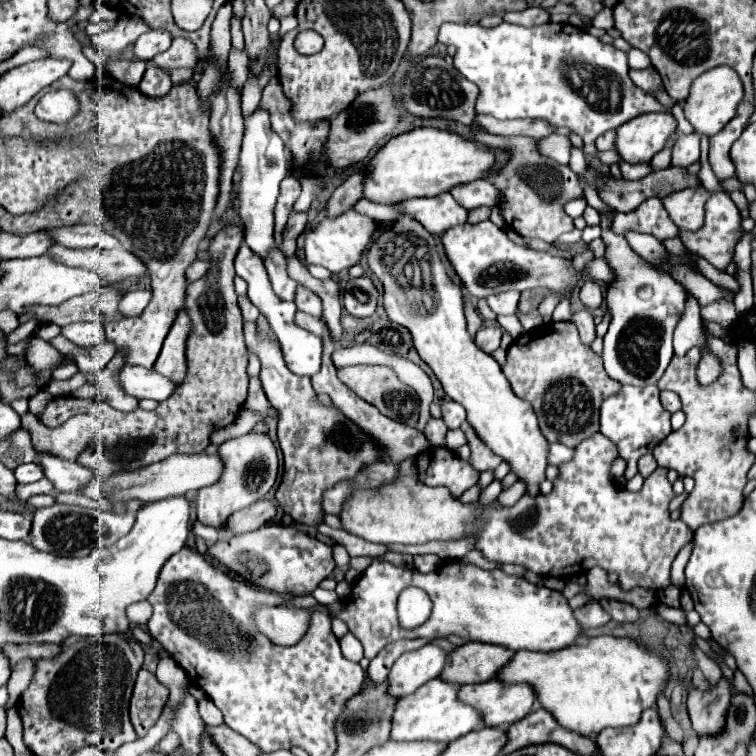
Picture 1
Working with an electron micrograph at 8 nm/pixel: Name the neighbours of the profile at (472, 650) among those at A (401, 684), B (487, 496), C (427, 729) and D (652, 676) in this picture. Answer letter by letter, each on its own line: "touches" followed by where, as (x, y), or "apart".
A: touches (443, 666)
B: apart
C: touches (448, 681)
D: touches (504, 665)

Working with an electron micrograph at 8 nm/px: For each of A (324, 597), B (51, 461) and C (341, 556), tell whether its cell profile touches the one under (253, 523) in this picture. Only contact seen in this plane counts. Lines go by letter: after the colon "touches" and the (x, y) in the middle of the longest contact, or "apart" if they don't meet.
A: apart
B: apart
C: apart

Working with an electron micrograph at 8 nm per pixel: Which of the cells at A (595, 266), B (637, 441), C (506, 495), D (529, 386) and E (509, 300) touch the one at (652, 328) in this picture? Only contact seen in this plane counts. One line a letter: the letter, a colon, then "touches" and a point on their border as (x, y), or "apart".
A: touches (610, 270)
B: touches (639, 387)
C: apart
D: touches (607, 372)
E: apart

